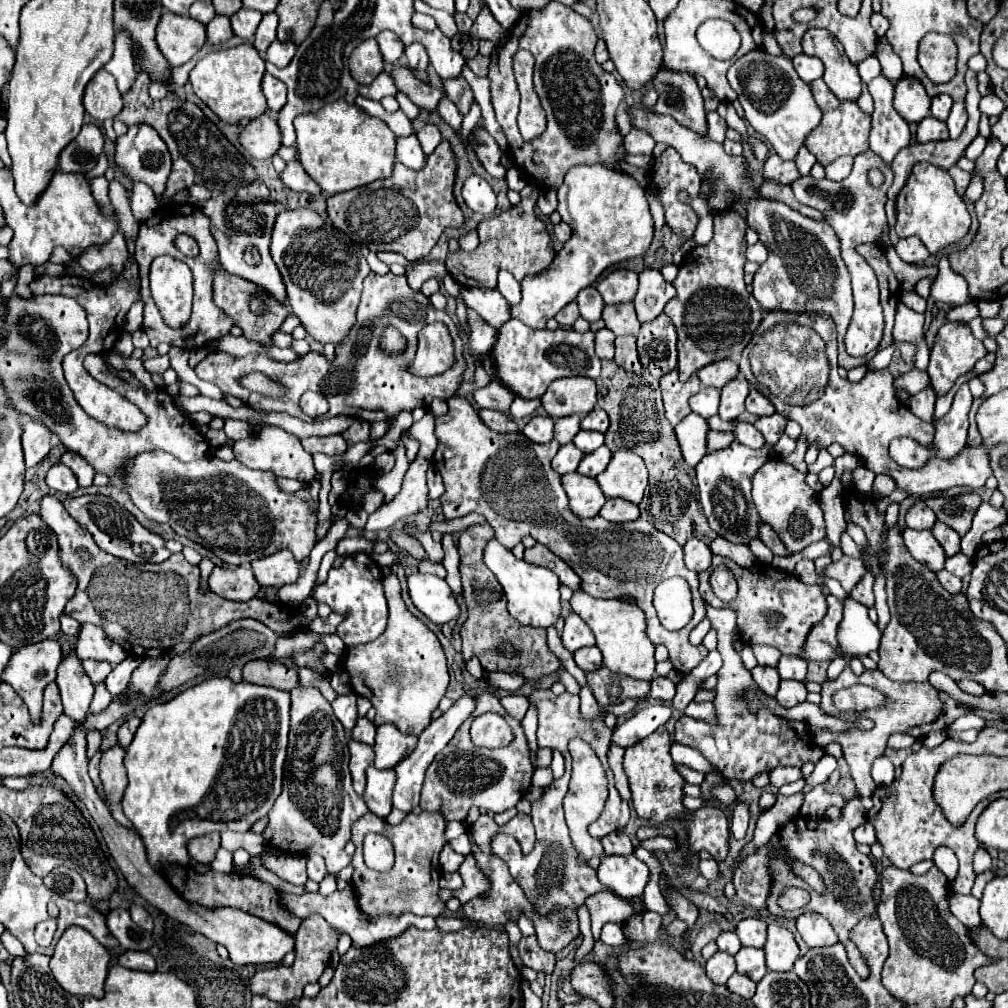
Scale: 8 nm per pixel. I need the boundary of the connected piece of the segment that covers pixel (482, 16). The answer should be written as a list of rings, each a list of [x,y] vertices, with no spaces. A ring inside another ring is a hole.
[[[481,6],[481,12],[479,12],[477,20],[473,22],[473,26],[469,30],[469,36],[473,36],[473,38],[487,38],[487,40],[499,44],[505,38],[505,30],[493,18],[491,10],[487,6]]]

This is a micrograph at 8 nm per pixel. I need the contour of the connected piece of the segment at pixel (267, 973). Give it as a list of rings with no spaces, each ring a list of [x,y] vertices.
[[[315,912],[309,914],[307,918],[303,918],[303,922],[297,930],[299,940],[297,940],[297,954],[295,954],[293,966],[289,966],[289,968],[273,966],[273,968],[257,970],[249,980],[251,994],[253,996],[263,994],[269,1000],[279,1002],[279,1004],[289,1004],[293,1000],[299,1000],[303,996],[303,988],[307,984],[315,984],[321,978],[321,974],[325,972],[325,968],[329,966],[329,960],[331,960],[333,950],[337,948],[339,936],[341,936],[341,932],[335,930],[331,924],[327,924],[327,920],[321,914],[315,914]]]

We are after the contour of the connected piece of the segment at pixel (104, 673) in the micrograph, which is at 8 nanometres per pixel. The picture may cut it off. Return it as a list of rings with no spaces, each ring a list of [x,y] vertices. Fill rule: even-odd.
[[[86,659],[82,661],[83,670],[85,670],[85,674],[91,678],[91,682],[93,684],[99,684],[99,682],[103,682],[107,676],[109,676],[109,672],[113,670],[113,666],[111,664],[107,664],[107,662],[95,662],[95,660]]]

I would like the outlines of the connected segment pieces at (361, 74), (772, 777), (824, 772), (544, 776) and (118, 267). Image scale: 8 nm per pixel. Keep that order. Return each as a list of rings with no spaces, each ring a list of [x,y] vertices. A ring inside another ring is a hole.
[[[369,38],[363,44],[359,44],[349,56],[351,76],[359,84],[371,84],[377,78],[377,74],[383,72],[383,68],[385,68],[385,62],[381,58],[375,38]]]
[[[773,768],[767,774],[769,774],[769,786],[773,786],[773,788],[781,788],[787,782],[795,782],[795,780],[803,778],[801,770],[797,770],[797,768]]]
[[[823,756],[823,760],[815,766],[815,770],[813,770],[813,774],[805,780],[811,788],[815,788],[815,786],[819,786],[821,782],[827,782],[827,778],[831,776],[831,772],[833,772],[835,768],[833,768],[833,764],[831,764],[831,756]]]
[[[535,768],[533,778],[531,778],[531,784],[537,786],[537,788],[543,788],[543,786],[551,784],[551,780],[553,780],[553,774],[551,774],[549,768]]]
[[[115,232],[109,242],[99,246],[93,244],[85,248],[85,252],[81,252],[81,256],[77,258],[77,264],[89,274],[101,268],[111,268],[111,266],[113,266],[113,272],[119,274],[123,270],[125,260],[127,260],[127,246],[125,246],[123,234]]]

